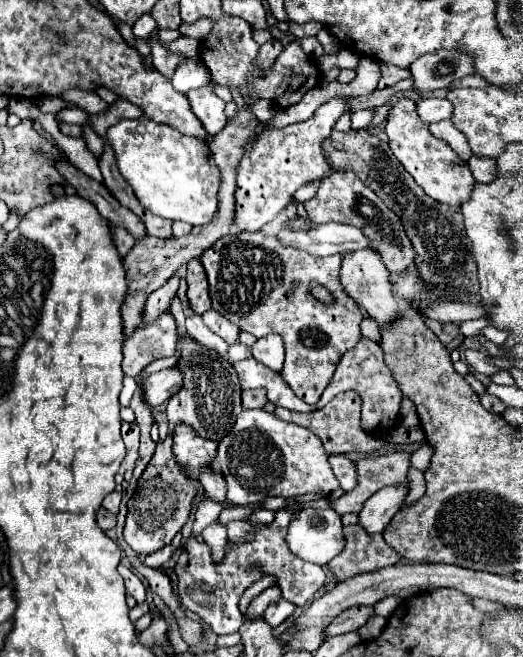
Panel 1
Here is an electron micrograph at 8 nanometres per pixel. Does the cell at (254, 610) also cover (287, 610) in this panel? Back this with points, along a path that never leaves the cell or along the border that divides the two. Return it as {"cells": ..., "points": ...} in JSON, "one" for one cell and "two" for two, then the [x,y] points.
{"cells":"two","points":[[262,617],[264,611],[267,609],[267,606],[269,606],[269,604],[272,604]]}

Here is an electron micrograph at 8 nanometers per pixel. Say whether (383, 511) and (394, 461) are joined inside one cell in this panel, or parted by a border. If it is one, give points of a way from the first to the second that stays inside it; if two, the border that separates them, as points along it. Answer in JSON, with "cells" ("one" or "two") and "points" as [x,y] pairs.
{"cells":"two","points":[[358,513],[363,509],[364,503],[377,493],[377,490],[387,486],[408,485]]}

